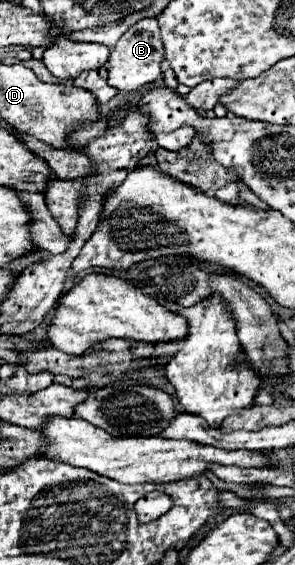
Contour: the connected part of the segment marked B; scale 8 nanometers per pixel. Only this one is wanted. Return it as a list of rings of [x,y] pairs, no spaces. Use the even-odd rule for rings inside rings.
[[[154,18],[140,20],[134,24],[114,46],[106,68],[108,68],[108,84],[120,92],[136,92],[146,84],[152,84],[162,74],[162,60],[164,60],[164,44],[160,38],[160,28]]]

